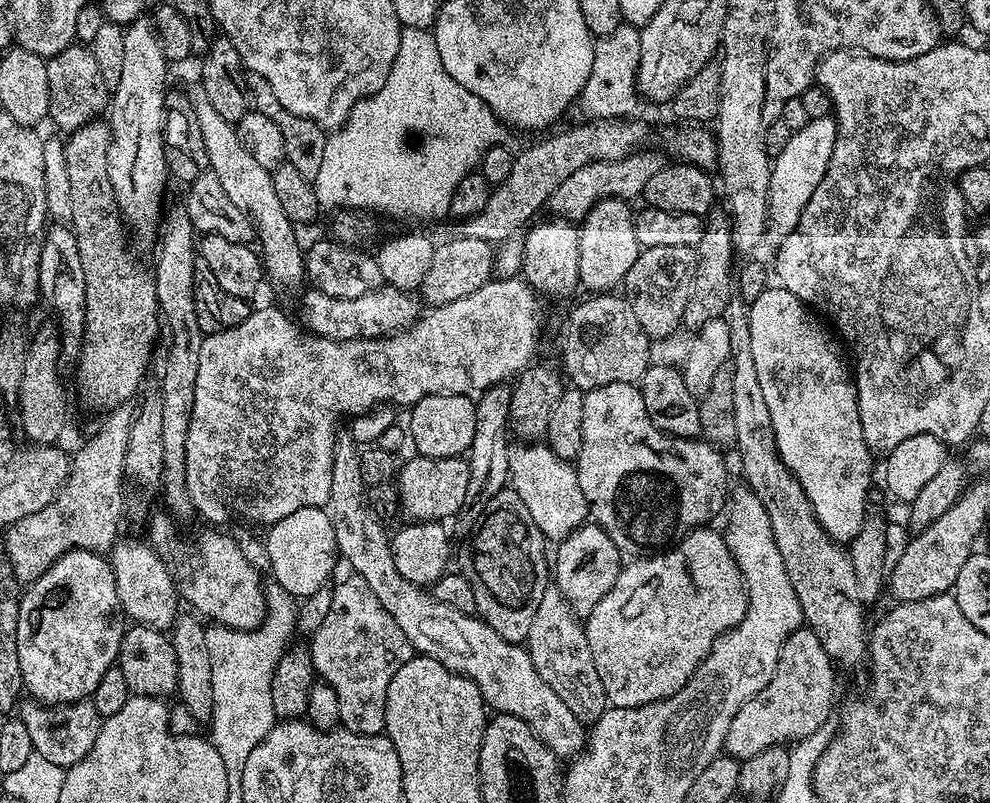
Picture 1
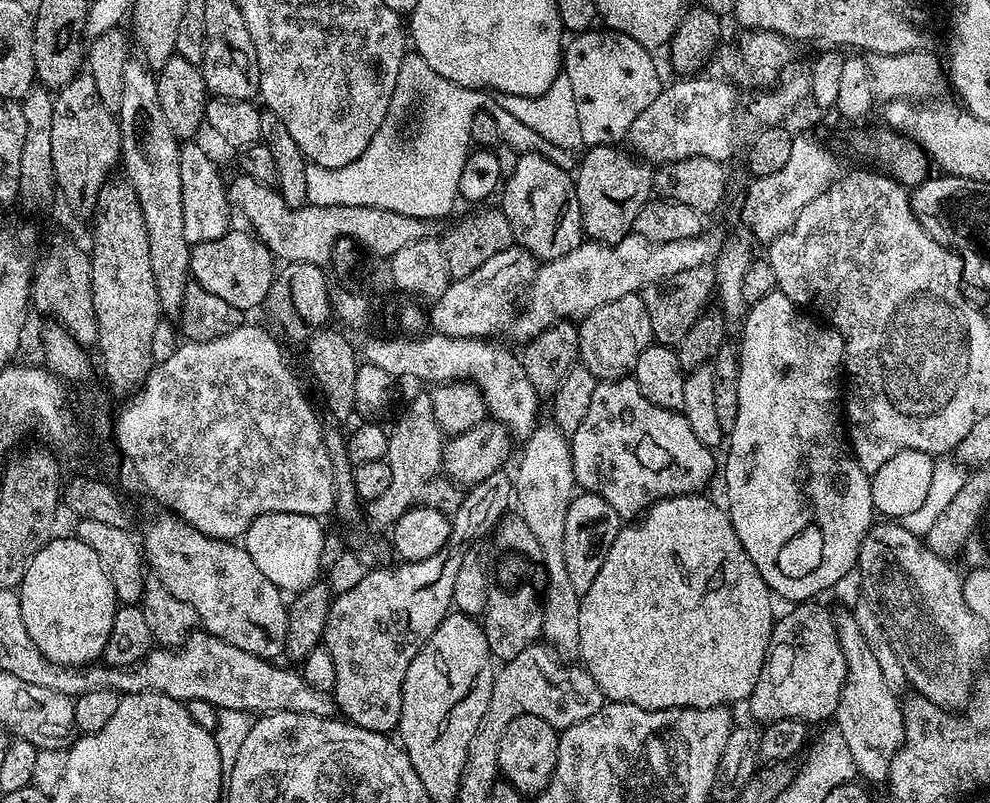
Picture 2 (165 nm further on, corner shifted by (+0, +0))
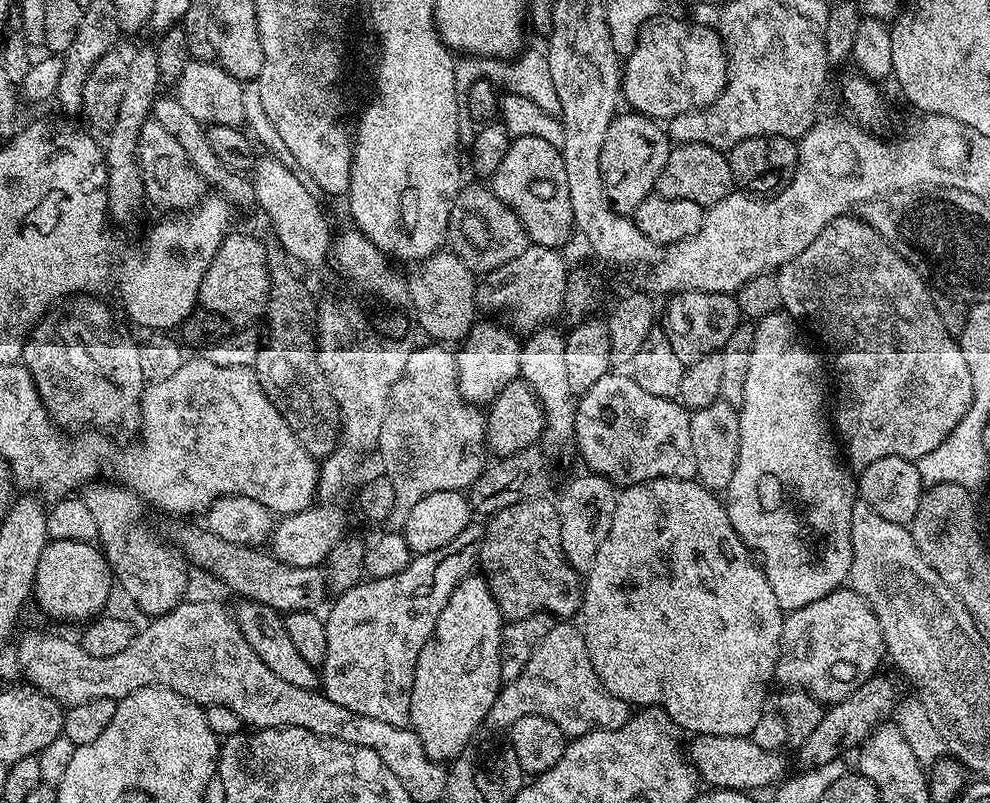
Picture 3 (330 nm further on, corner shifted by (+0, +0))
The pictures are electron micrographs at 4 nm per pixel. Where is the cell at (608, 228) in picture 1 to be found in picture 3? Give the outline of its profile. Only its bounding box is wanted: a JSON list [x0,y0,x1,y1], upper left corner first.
[600,110,673,213]

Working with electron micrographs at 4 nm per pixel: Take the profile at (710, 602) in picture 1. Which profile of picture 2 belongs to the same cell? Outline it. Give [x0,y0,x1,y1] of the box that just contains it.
[578,494,774,712]

